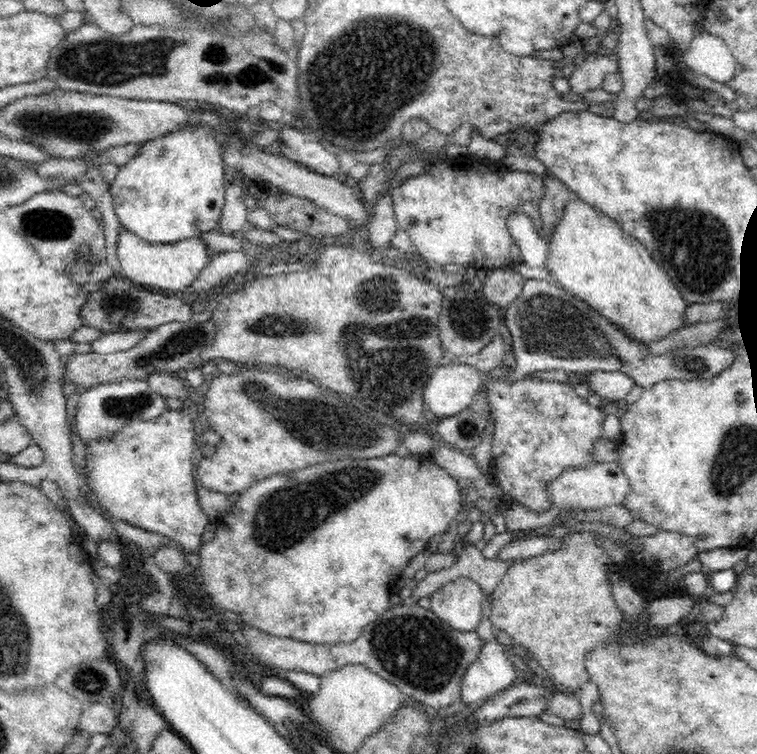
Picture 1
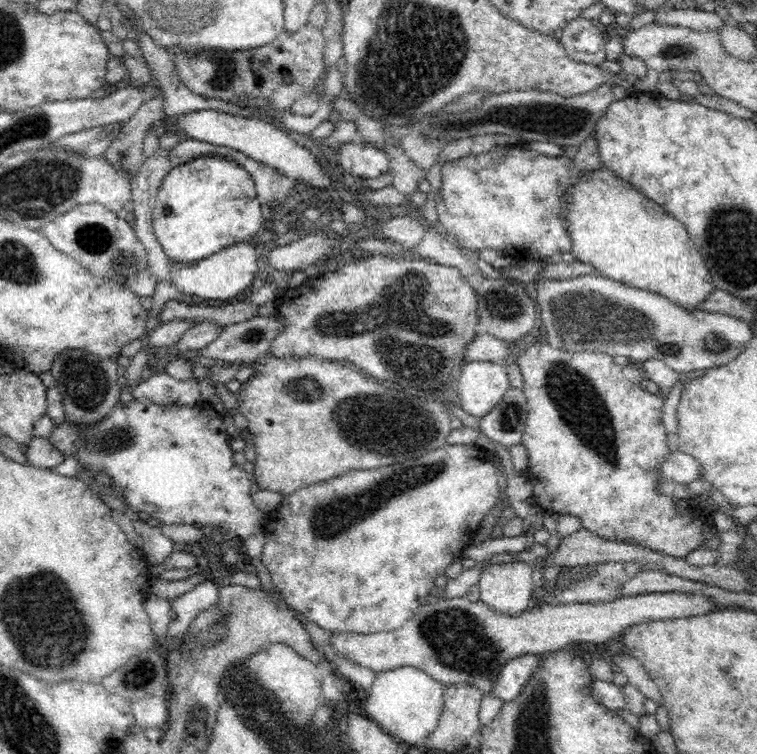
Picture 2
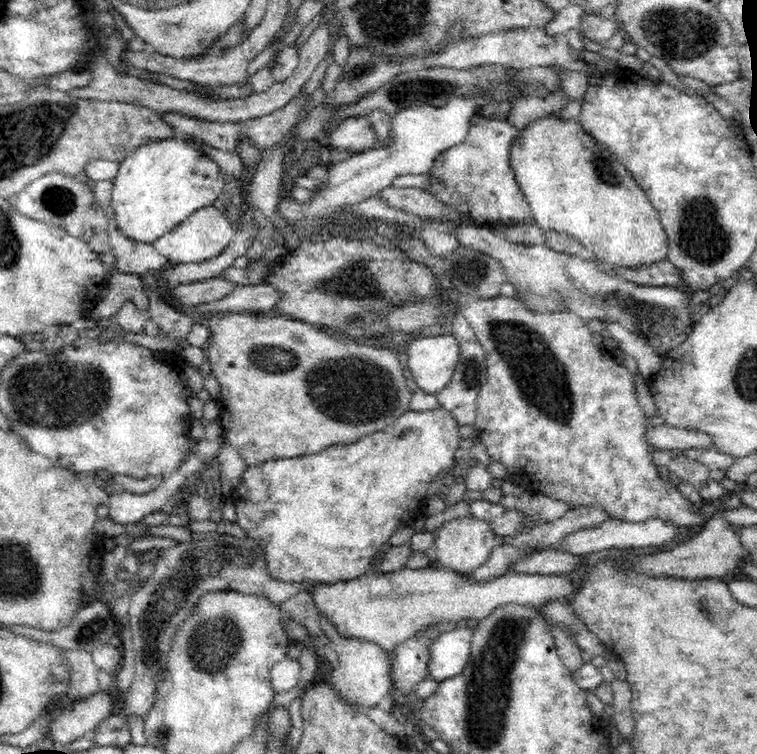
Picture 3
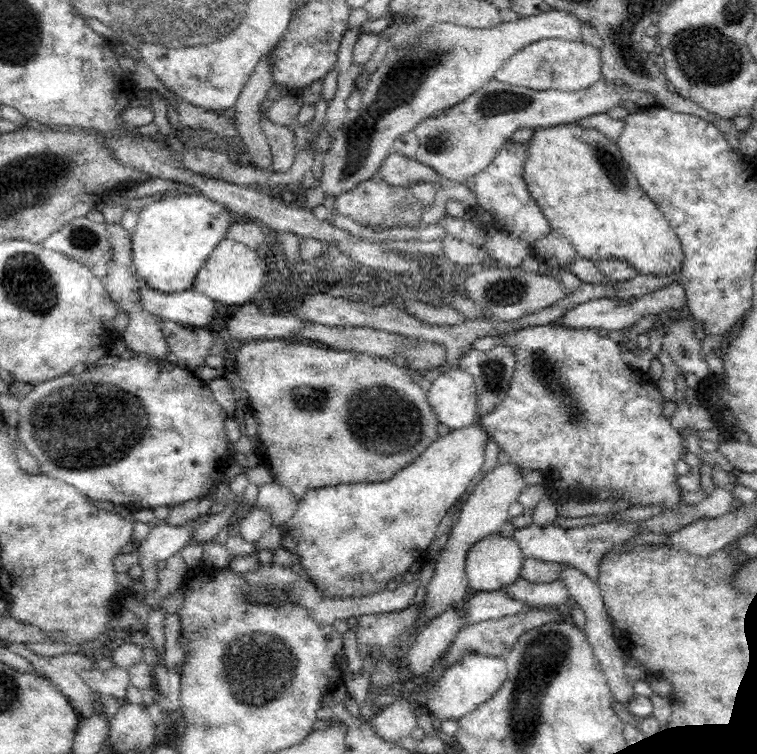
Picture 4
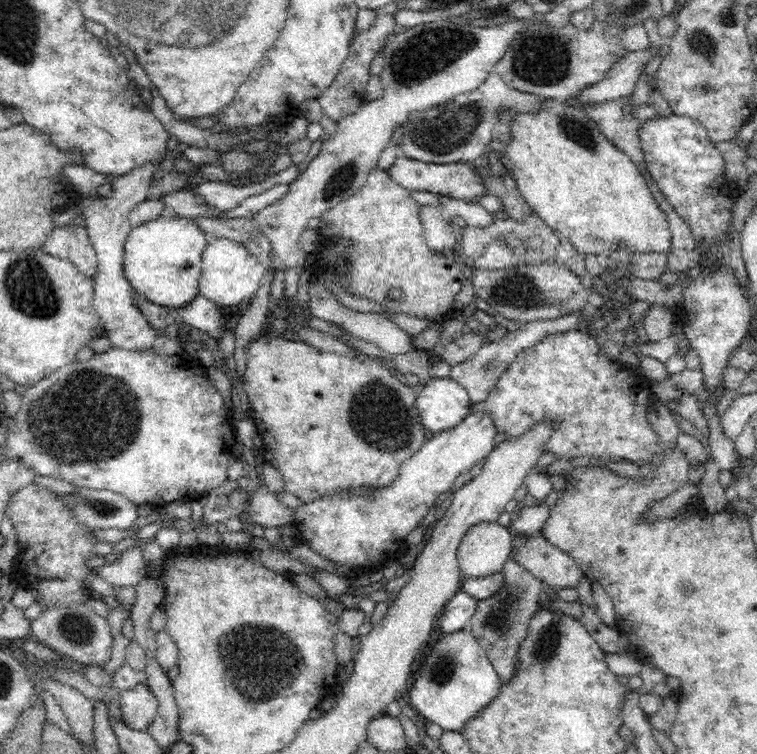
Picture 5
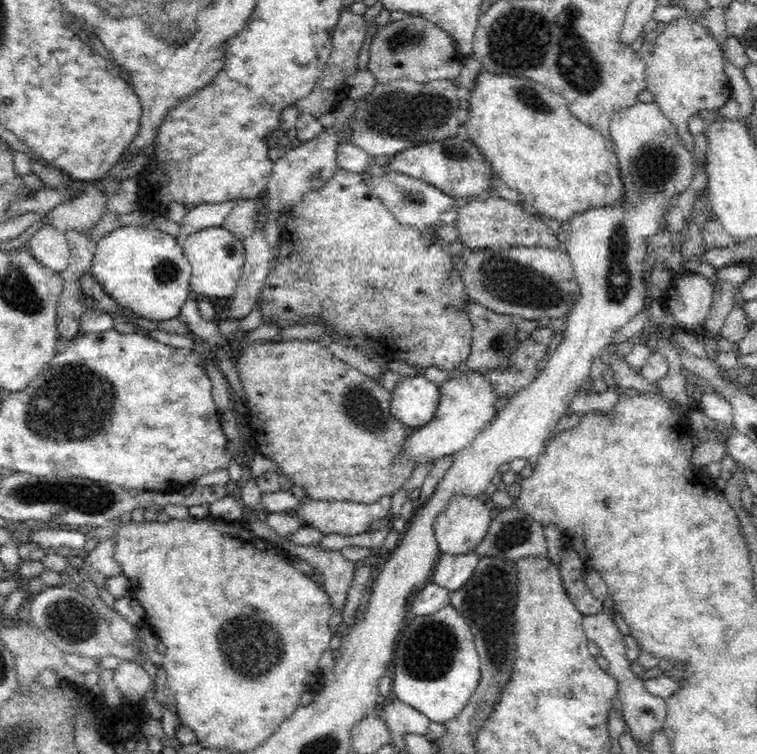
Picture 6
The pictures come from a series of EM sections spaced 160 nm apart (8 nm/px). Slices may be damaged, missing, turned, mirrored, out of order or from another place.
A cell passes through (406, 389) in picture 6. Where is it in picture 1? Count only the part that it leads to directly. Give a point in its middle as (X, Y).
(452, 389)

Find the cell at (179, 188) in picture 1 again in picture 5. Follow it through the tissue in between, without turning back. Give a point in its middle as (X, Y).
(163, 259)

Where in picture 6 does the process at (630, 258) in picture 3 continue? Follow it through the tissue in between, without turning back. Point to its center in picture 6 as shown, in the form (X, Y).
(559, 165)

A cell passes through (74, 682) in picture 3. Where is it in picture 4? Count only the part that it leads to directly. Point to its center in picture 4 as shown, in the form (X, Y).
(112, 684)

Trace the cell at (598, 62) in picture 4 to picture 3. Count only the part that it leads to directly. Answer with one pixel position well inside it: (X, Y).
(519, 49)

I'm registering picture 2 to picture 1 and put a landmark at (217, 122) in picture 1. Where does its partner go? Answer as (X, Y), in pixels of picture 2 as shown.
(255, 125)

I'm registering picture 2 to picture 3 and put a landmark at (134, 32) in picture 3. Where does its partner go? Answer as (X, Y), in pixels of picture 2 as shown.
(160, 69)

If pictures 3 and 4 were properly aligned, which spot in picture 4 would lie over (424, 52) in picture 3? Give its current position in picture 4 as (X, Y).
(450, 82)

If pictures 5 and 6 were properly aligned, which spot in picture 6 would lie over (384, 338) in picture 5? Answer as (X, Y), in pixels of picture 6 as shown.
(370, 328)

